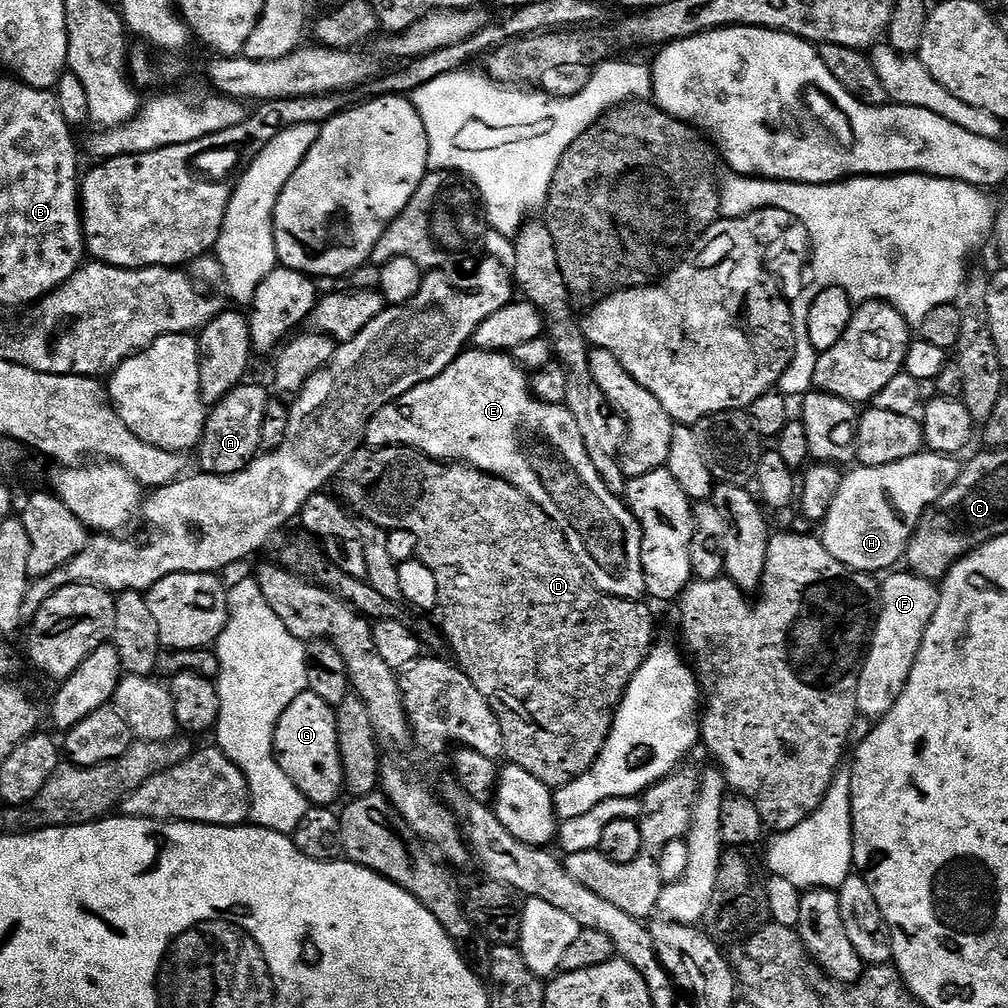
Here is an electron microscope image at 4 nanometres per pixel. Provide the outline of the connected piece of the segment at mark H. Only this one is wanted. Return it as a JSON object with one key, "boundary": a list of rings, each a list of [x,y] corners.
{"boundary":[[[921,450],[917,456],[902,458],[902,462],[869,468],[853,467],[853,472],[845,475],[842,486],[838,486],[834,506],[830,506],[830,514],[826,514],[822,521],[826,550],[830,550],[838,562],[856,572],[884,574],[895,569],[903,561],[908,539],[926,509],[936,504],[960,477],[962,464],[958,461],[950,456]]]}

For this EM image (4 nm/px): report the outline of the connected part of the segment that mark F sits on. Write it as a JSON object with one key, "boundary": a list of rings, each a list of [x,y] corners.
{"boundary":[[[907,570],[893,571],[883,580],[878,588],[878,611],[874,616],[872,639],[856,687],[856,710],[864,718],[879,718],[894,710],[894,702],[898,702],[902,690],[906,690],[922,638],[940,601],[940,589],[933,581],[913,576]]]}

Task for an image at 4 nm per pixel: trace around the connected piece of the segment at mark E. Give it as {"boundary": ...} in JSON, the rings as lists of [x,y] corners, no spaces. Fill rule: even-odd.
{"boundary":[[[481,348],[461,352],[453,364],[442,370],[442,374],[414,386],[414,390],[382,406],[382,410],[378,410],[378,414],[368,422],[364,438],[369,448],[415,448],[433,460],[468,464],[510,482],[556,523],[574,558],[600,591],[619,600],[640,602],[645,599],[640,524],[627,503],[611,493],[594,470],[575,416],[564,404],[547,404],[539,400],[532,393],[529,373],[509,353],[484,352]]]}

